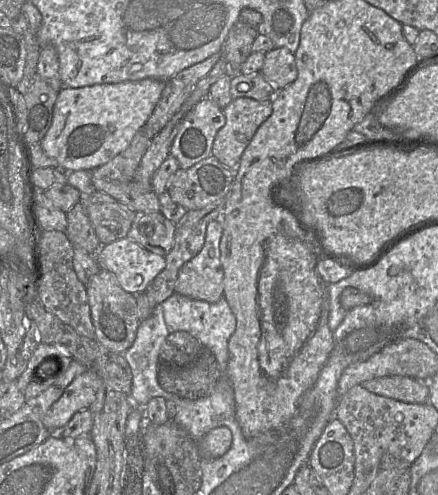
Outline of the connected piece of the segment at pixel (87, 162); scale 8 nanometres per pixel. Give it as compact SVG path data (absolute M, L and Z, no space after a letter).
M153 78L119 83L95 84L69 88L62 87L54 104L52 122L41 140L47 156L55 159L64 171L93 170L122 153L138 130L144 127L159 101L165 82Z

